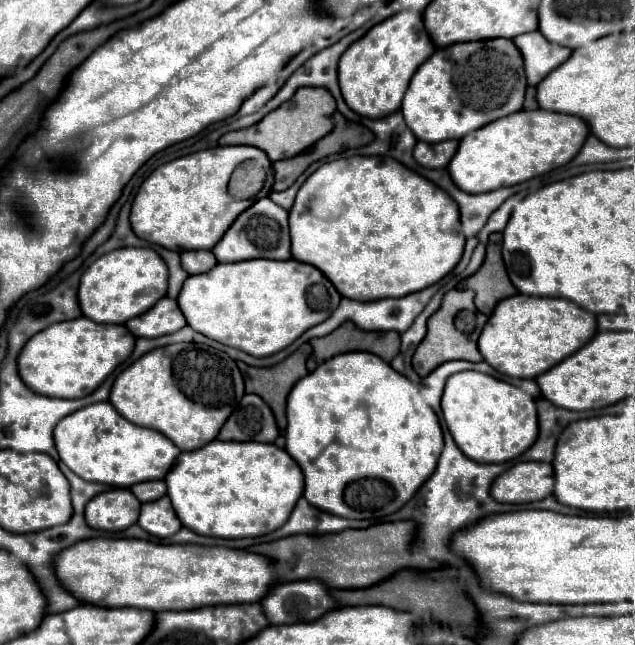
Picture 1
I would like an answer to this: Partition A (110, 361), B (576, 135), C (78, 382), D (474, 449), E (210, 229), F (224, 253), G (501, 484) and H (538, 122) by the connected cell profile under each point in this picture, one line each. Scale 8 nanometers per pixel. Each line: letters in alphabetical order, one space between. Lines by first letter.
A C
B H
D
E
F
G

